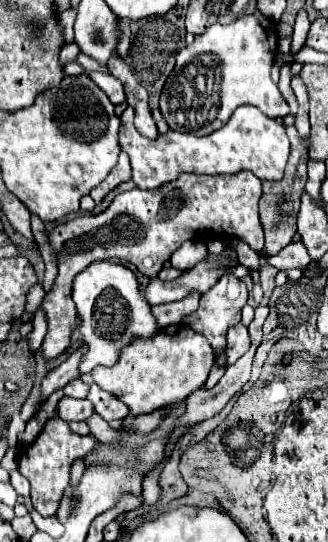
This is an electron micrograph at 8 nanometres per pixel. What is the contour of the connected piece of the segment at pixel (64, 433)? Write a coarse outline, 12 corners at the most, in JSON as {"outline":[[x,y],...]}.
{"outline":[[45,422],[19,458],[41,516],[57,512],[73,462],[99,442]]}

